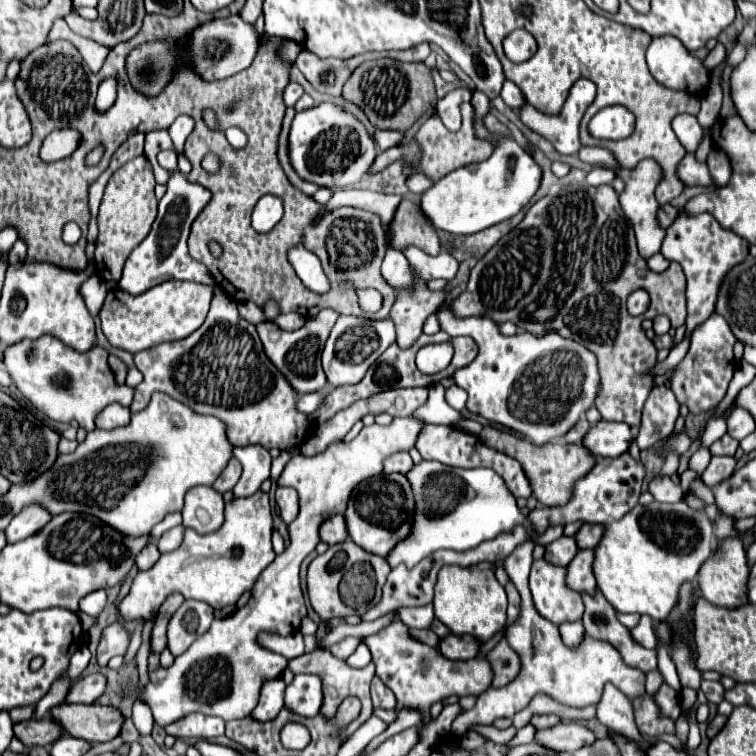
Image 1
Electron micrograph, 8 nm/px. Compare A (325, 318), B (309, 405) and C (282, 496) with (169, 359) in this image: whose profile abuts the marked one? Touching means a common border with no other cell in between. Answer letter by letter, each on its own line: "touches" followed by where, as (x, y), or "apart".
A: touches (273, 363)
B: touches (298, 409)
C: apart

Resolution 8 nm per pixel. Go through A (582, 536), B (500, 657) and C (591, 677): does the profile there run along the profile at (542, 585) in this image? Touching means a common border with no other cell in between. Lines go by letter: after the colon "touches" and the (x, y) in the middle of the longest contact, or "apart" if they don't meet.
A: apart
B: apart
C: touches (532, 599)

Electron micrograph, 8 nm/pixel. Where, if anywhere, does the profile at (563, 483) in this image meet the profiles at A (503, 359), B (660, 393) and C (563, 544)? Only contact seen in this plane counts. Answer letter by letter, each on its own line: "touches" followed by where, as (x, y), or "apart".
A: touches (548, 441)
B: apart
C: apart

